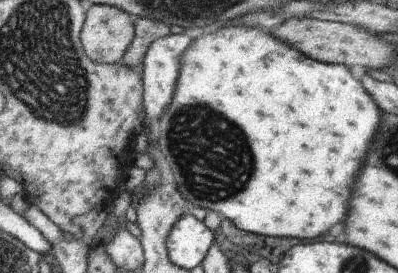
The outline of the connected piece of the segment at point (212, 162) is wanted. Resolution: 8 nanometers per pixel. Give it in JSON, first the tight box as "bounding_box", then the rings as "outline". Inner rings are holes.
{"bounding_box":[153,26,381,240],"outline":[[[227,26],[227,28],[223,28],[223,32],[215,30],[215,32],[207,32],[207,34],[193,39],[189,43],[188,49],[180,54],[180,69],[176,76],[175,89],[173,89],[170,103],[166,106],[164,113],[161,113],[160,117],[153,122],[157,154],[163,162],[168,178],[177,187],[179,194],[187,202],[191,202],[194,207],[213,210],[221,218],[230,220],[239,230],[248,233],[270,237],[283,237],[287,234],[289,238],[313,240],[315,236],[327,232],[327,228],[331,224],[341,224],[345,210],[347,210],[351,180],[361,166],[361,158],[367,150],[369,138],[373,136],[373,132],[379,124],[379,112],[381,112],[380,109],[377,110],[378,106],[365,92],[352,72],[343,65],[331,66],[331,64],[309,60],[309,58],[301,56],[301,52],[285,46],[271,34],[257,30],[257,28]],[[237,124],[239,124],[239,146],[241,146],[241,156],[243,156],[243,166],[239,166],[239,170],[243,170],[243,174],[247,174],[241,188],[237,188],[237,184],[239,184],[239,180],[237,180]]]}

